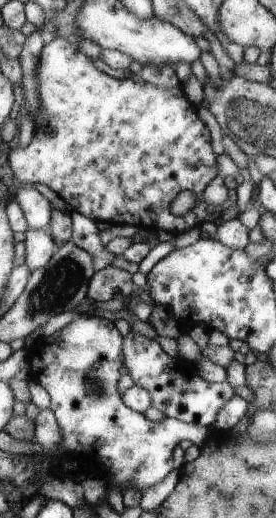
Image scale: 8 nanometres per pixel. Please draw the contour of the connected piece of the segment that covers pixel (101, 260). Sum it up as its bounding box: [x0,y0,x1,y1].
[70,213,116,271]

